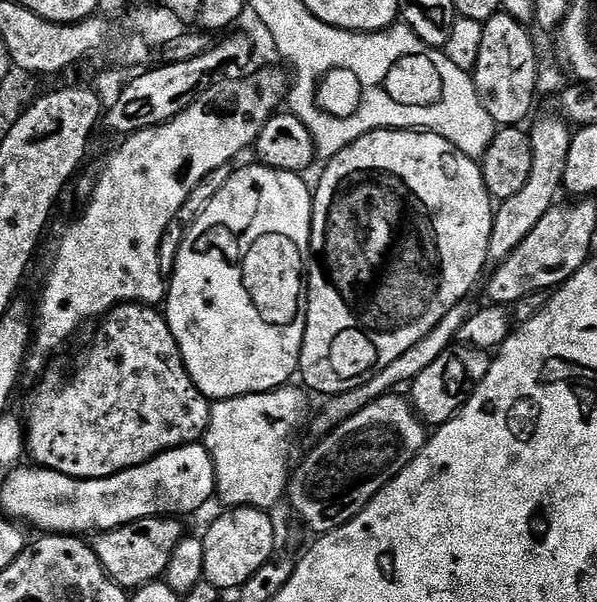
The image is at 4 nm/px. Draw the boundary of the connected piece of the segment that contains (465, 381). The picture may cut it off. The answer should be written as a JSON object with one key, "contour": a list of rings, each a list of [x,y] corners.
{"contour":[[[462,343],[452,344],[410,382],[409,400],[415,412],[428,426],[443,425],[458,413],[481,379],[485,379],[491,362],[492,358],[484,350]]]}

